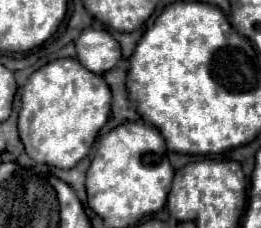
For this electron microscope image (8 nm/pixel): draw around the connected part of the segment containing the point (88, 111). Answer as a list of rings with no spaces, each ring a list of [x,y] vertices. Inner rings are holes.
[[[59,58],[33,72],[21,92],[19,136],[25,152],[41,164],[73,168],[87,156],[97,132],[111,112],[111,90],[105,80],[87,72],[75,58]]]

